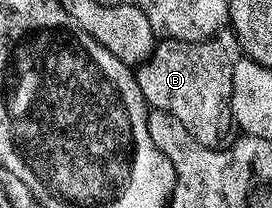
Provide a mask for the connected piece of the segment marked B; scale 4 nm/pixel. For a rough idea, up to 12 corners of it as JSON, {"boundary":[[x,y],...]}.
{"boundary":[[164,40],[136,69],[146,105],[203,146],[234,127],[233,65]]}

